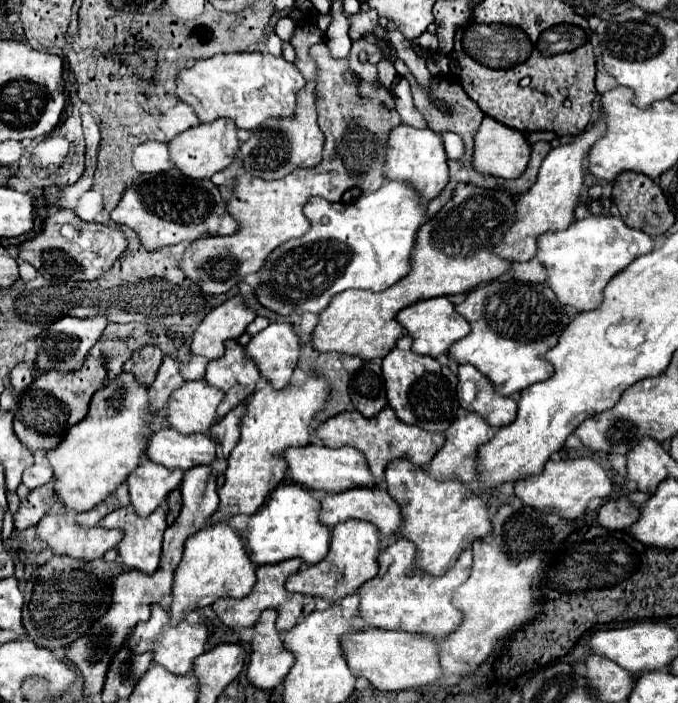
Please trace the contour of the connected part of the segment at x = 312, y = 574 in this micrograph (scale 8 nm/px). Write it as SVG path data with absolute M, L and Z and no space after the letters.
M347 519L347 521L337 523L333 527L327 557L321 563L301 567L293 577L287 579L285 585L287 585L289 591L315 595L315 597L325 597L325 599L331 599L335 603L335 601L343 599L345 595L355 593L365 581L373 579L377 575L379 553L381 553L379 529L371 523L367 523L367 521Z

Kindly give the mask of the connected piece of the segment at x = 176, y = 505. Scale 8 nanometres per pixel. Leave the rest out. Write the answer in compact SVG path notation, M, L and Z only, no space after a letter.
M179 489L171 491L171 493L169 493L169 497L167 497L167 501L169 501L167 523L173 523L173 521L177 519L177 515L179 515L179 511L181 511L181 493L179 493Z

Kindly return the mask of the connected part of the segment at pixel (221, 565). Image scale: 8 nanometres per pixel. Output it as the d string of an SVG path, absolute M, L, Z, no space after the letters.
M213 523L199 533L193 533L185 541L181 563L173 579L173 603L171 603L171 621L179 623L187 617L189 611L203 609L213 605L221 597L241 599L251 593L255 585L255 565L251 563L241 535L227 523Z

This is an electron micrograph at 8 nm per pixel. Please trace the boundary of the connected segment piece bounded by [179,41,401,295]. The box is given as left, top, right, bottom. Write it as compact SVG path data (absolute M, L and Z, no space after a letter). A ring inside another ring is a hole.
M325 41L313 45L309 55L317 61L317 107L319 107L319 127L325 133L323 161L313 169L295 169L289 175L265 181L247 179L241 175L233 181L233 197L227 201L229 213L239 221L239 233L229 237L203 237L193 241L179 267L185 275L197 283L205 293L219 295L229 291L245 275L261 271L261 265L273 249L283 245L283 241L303 237L311 227L311 221L303 217L303 205L309 197L323 197L327 201L339 201L341 195L353 187L363 193L377 191L383 183L383 165L389 131L401 123L395 109L395 99L391 89L379 81L365 81L349 67L349 57L335 59ZM351 71L351 81L345 75Z

